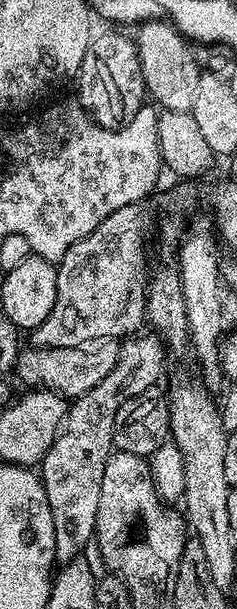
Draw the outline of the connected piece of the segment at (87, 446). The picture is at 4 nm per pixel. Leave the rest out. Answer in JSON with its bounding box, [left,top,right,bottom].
[41,332,169,563]

